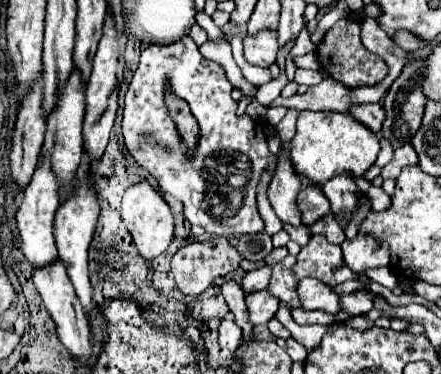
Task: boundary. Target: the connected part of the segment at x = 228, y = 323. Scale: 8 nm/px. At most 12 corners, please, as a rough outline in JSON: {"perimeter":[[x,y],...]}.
{"perimeter":[[233,317],[219,325],[219,345],[235,351],[239,347],[241,329]]}

